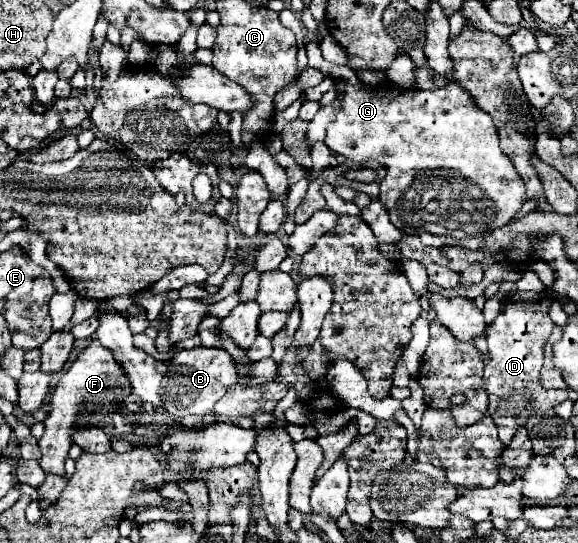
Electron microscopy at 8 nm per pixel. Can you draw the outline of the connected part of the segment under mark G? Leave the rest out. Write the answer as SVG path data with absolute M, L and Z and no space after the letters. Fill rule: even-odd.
M448 83L444 89L356 89L346 85L346 95L336 119L326 129L324 143L336 153L350 161L378 161L386 169L384 181L380 181L380 201L386 207L390 221L406 235L418 233L424 245L444 247L462 245L476 249L484 235L492 233L496 227L504 227L524 205L524 183L516 173L510 157L500 149L498 133L492 117L476 107L470 95L456 83ZM464 181L474 185L472 195L464 193ZM432 215L440 215L440 221L454 221L458 229L470 223L478 225L478 233L466 233L464 239L454 239L452 235L432 235L426 231L428 223L434 223Z

